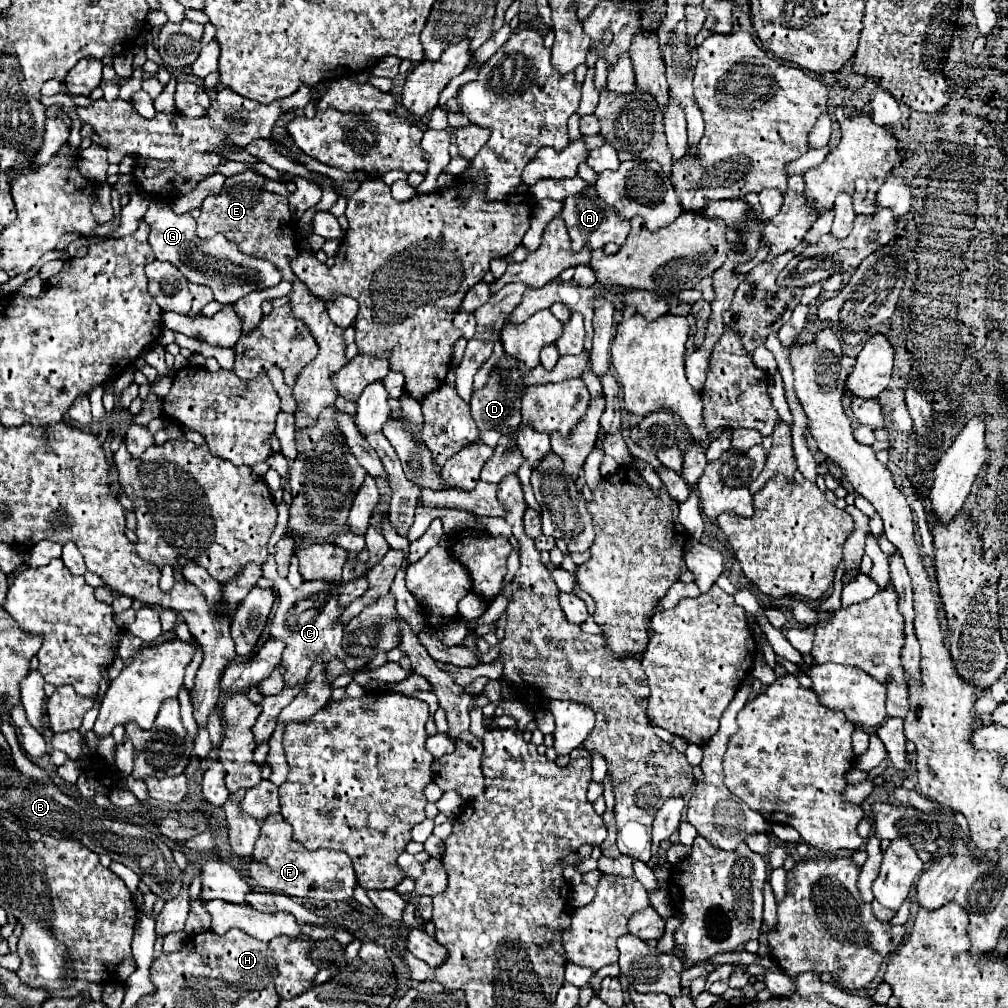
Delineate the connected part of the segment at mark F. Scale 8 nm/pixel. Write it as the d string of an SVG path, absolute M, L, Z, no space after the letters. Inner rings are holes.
M281 814L267 816L261 824L261 836L255 844L249 876L265 890L279 892L285 896L297 898L315 898L315 900L347 900L353 894L357 884L353 864L345 852L337 850L315 850L309 852L301 848L291 836L291 824L281 818Z

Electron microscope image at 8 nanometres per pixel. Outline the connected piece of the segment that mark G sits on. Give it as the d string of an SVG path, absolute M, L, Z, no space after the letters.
M151 200L143 220L151 228L149 244L157 260L171 262L189 282L209 286L215 294L215 300L221 304L229 304L229 302L235 304L239 298L243 298L249 292L265 290L281 282L279 270L269 260L243 254L239 246L233 240L225 238L223 234L213 238L199 238L193 216L175 214L165 200Z

